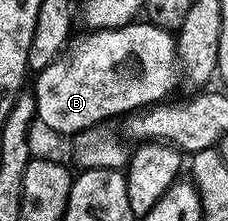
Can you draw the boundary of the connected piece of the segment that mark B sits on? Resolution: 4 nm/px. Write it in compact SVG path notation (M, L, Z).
M132 22L121 26L120 28L100 28L98 30L91 30L86 33L88 36L83 36L80 40L72 39L67 44L65 51L58 59L55 59L51 65L45 66L37 72L34 77L35 88L33 87L33 95L35 97L35 115L40 125L44 124L51 132L56 132L59 136L71 136L71 138L78 137L79 133L86 132L87 129L102 125L103 120L107 120L110 116L126 117L128 114L134 113L136 110L146 109L148 106L154 106L160 102L166 101L167 96L175 88L175 83L180 83L181 69L179 67L179 53L177 51L177 40L172 33L161 30L157 26L146 22Z

